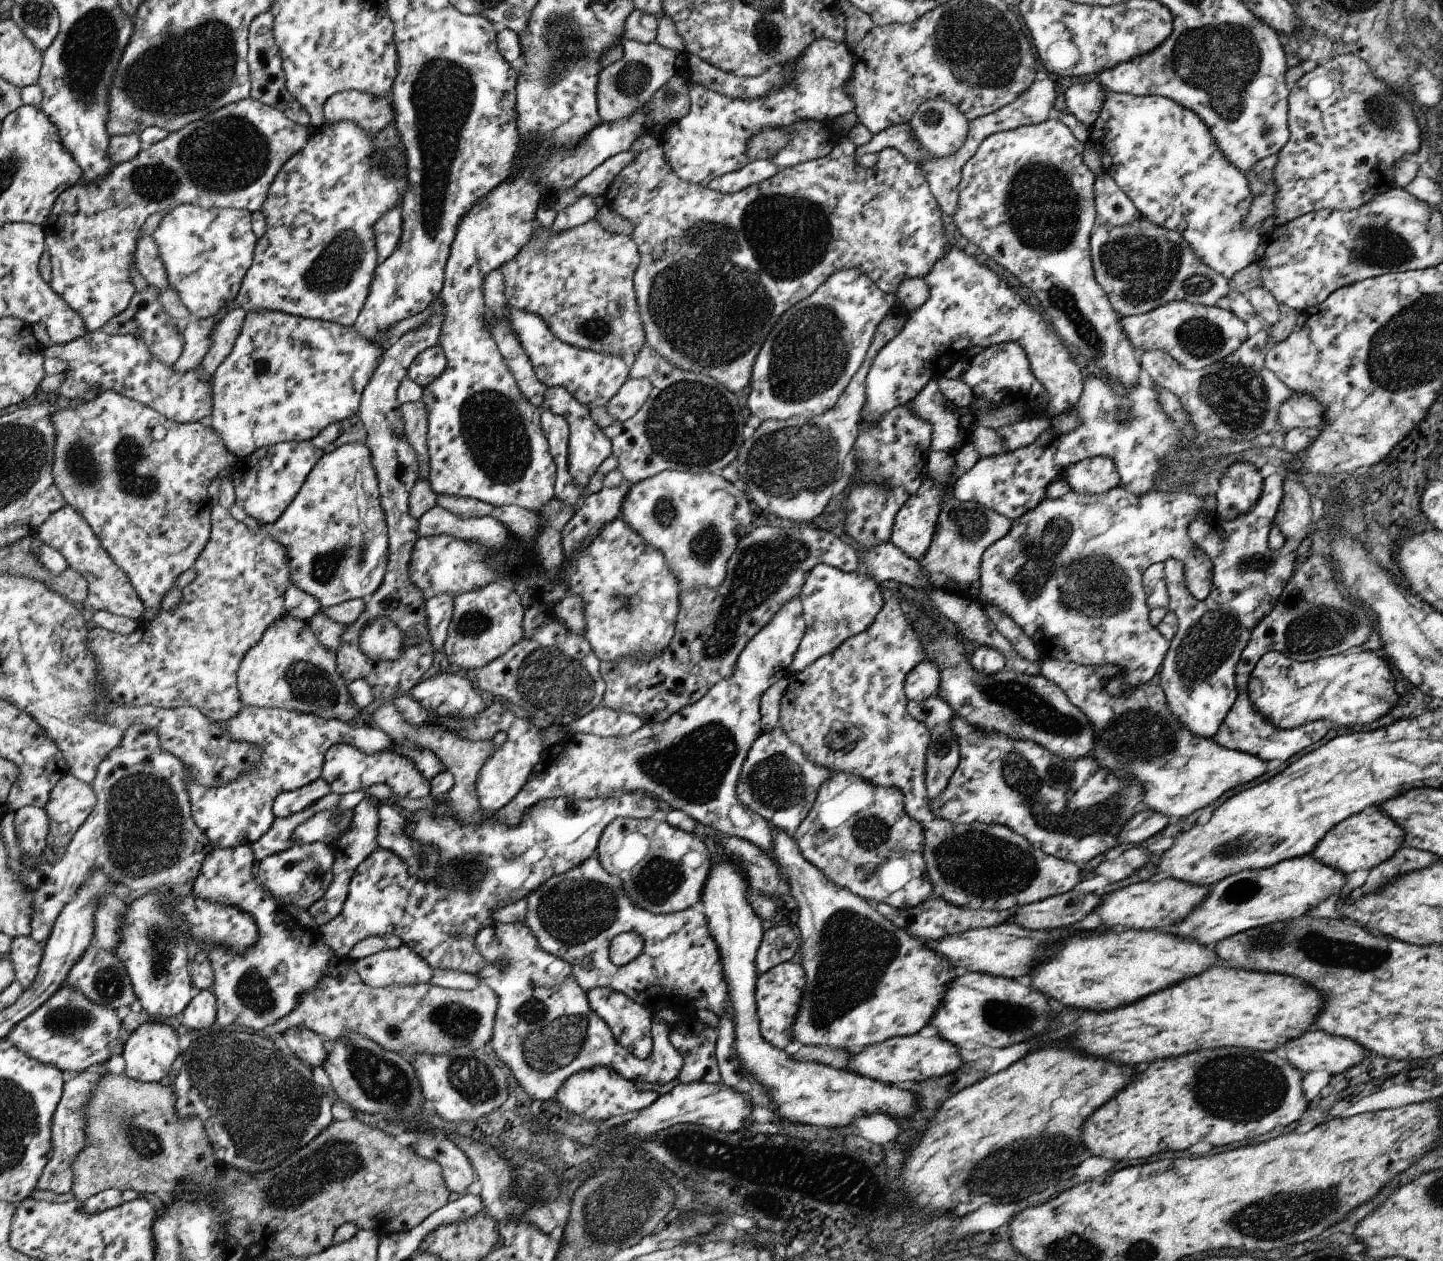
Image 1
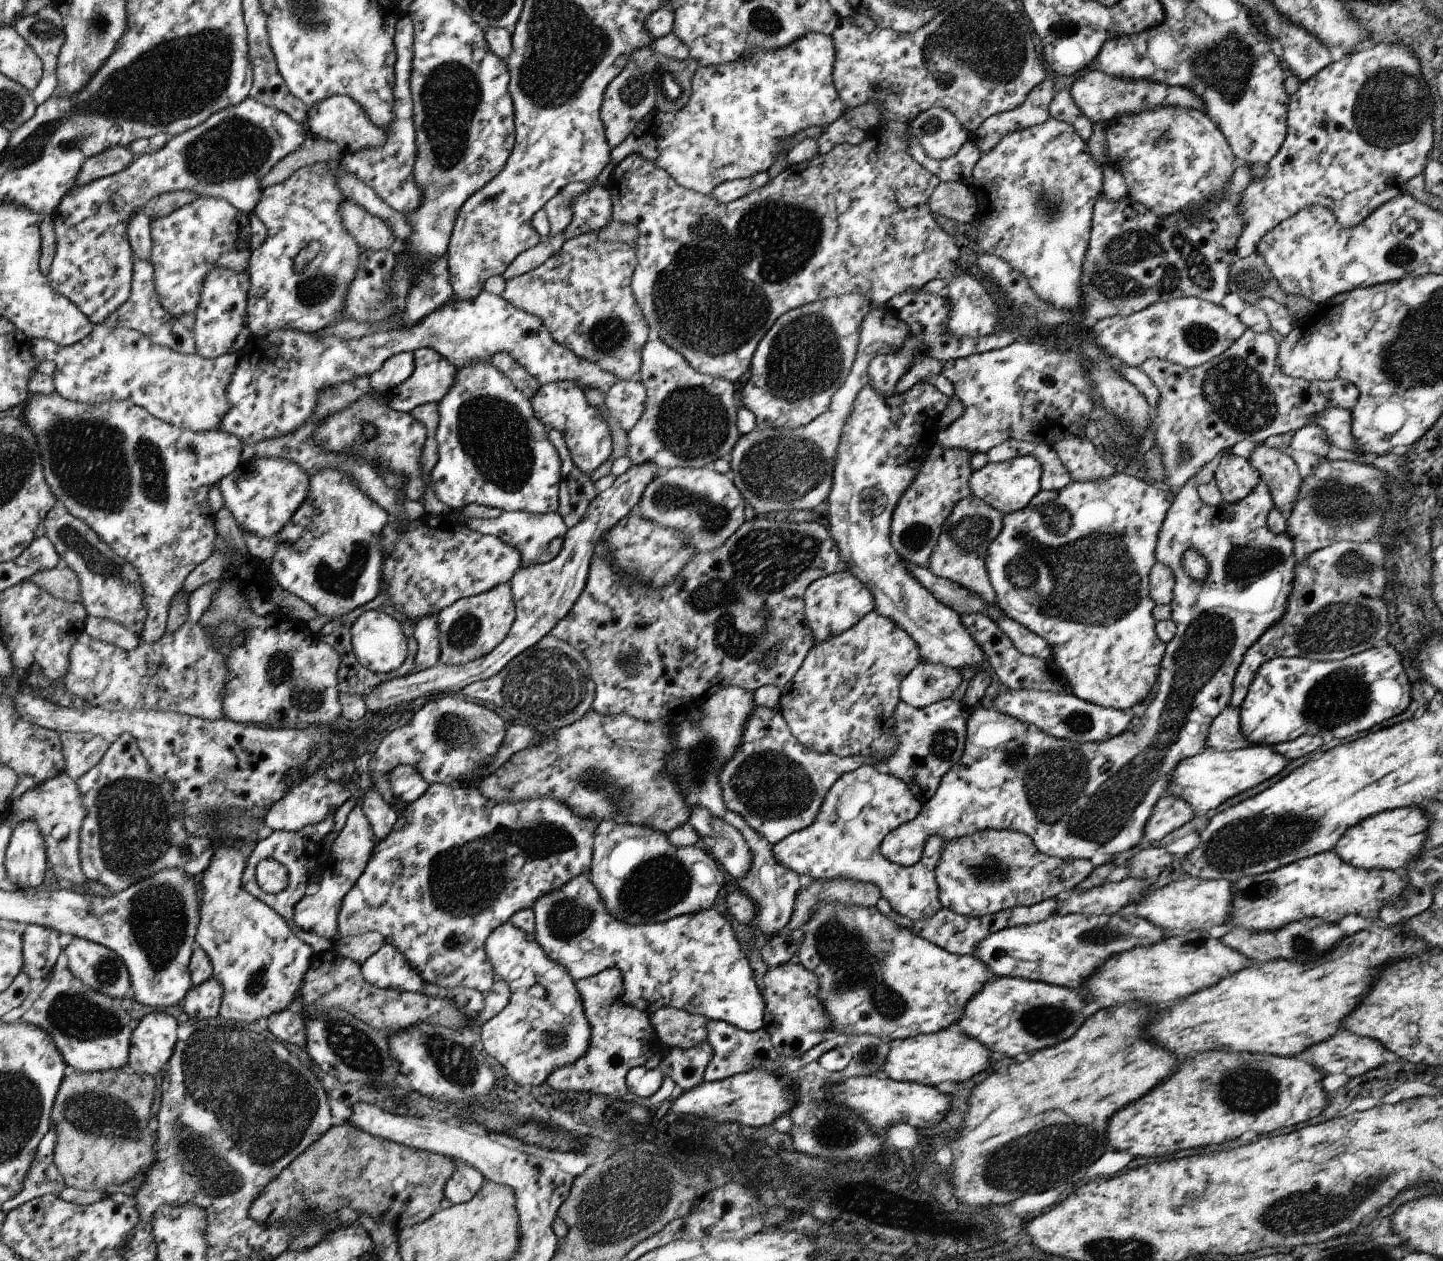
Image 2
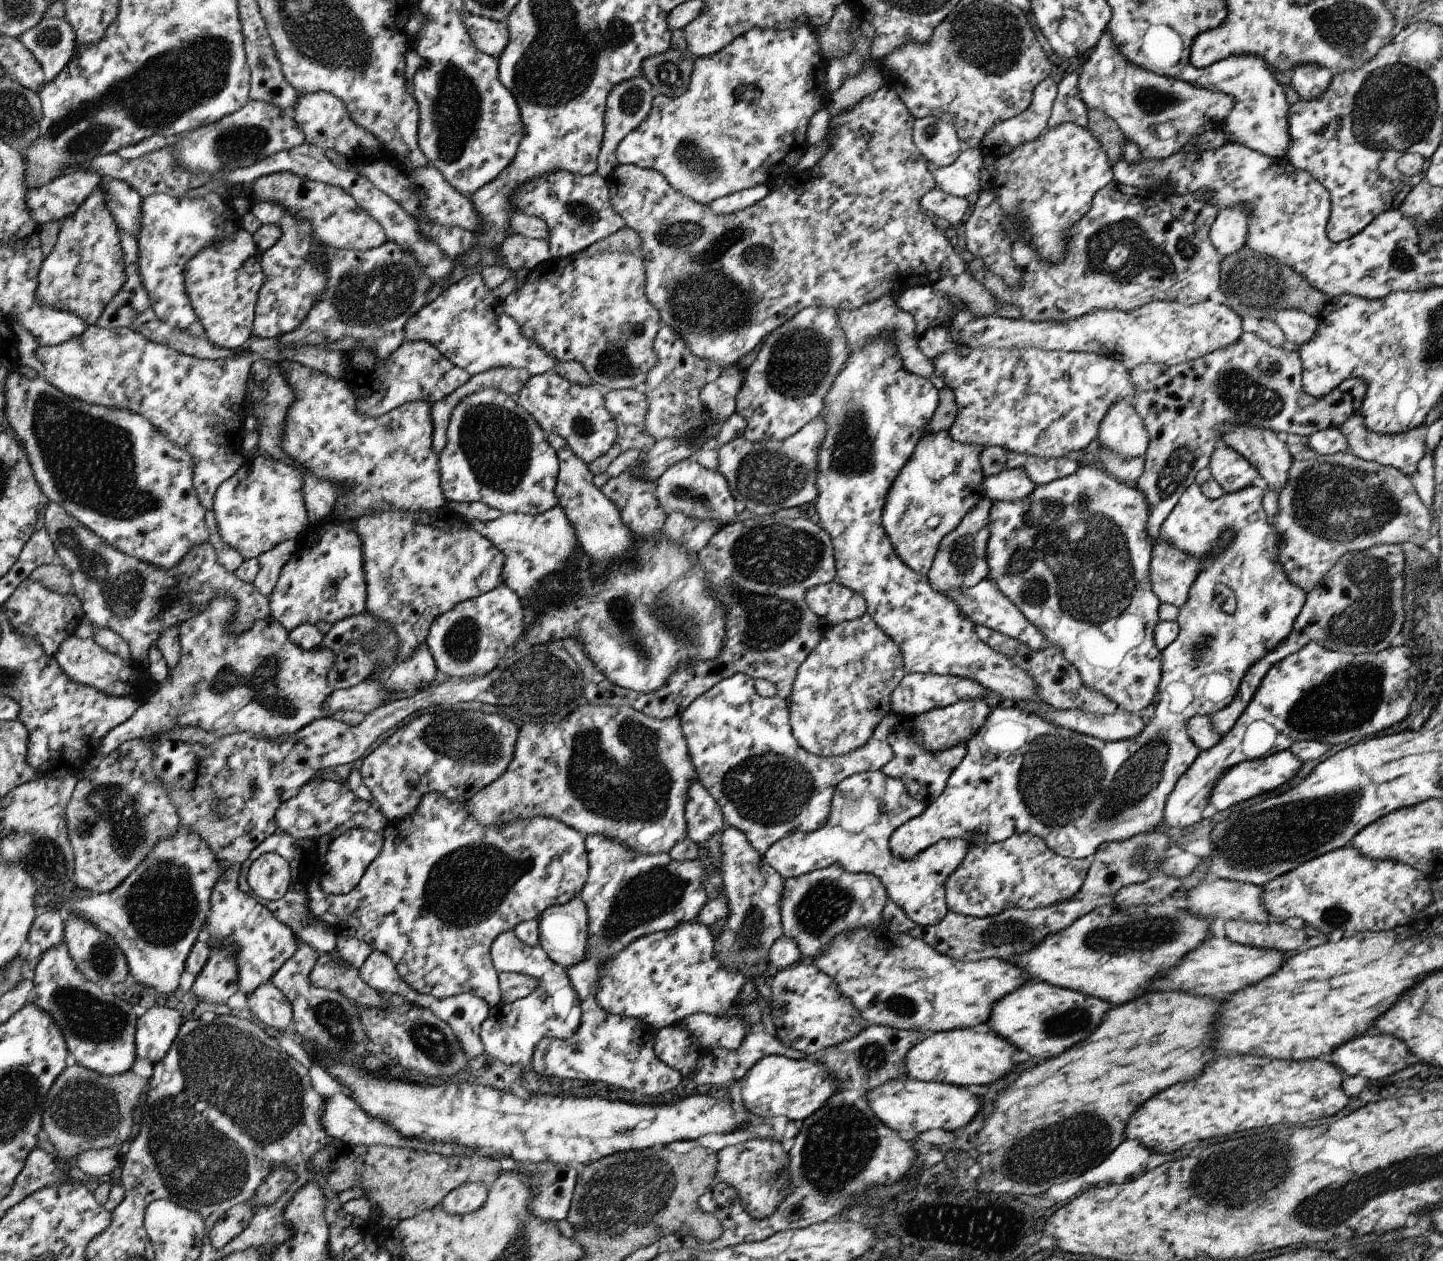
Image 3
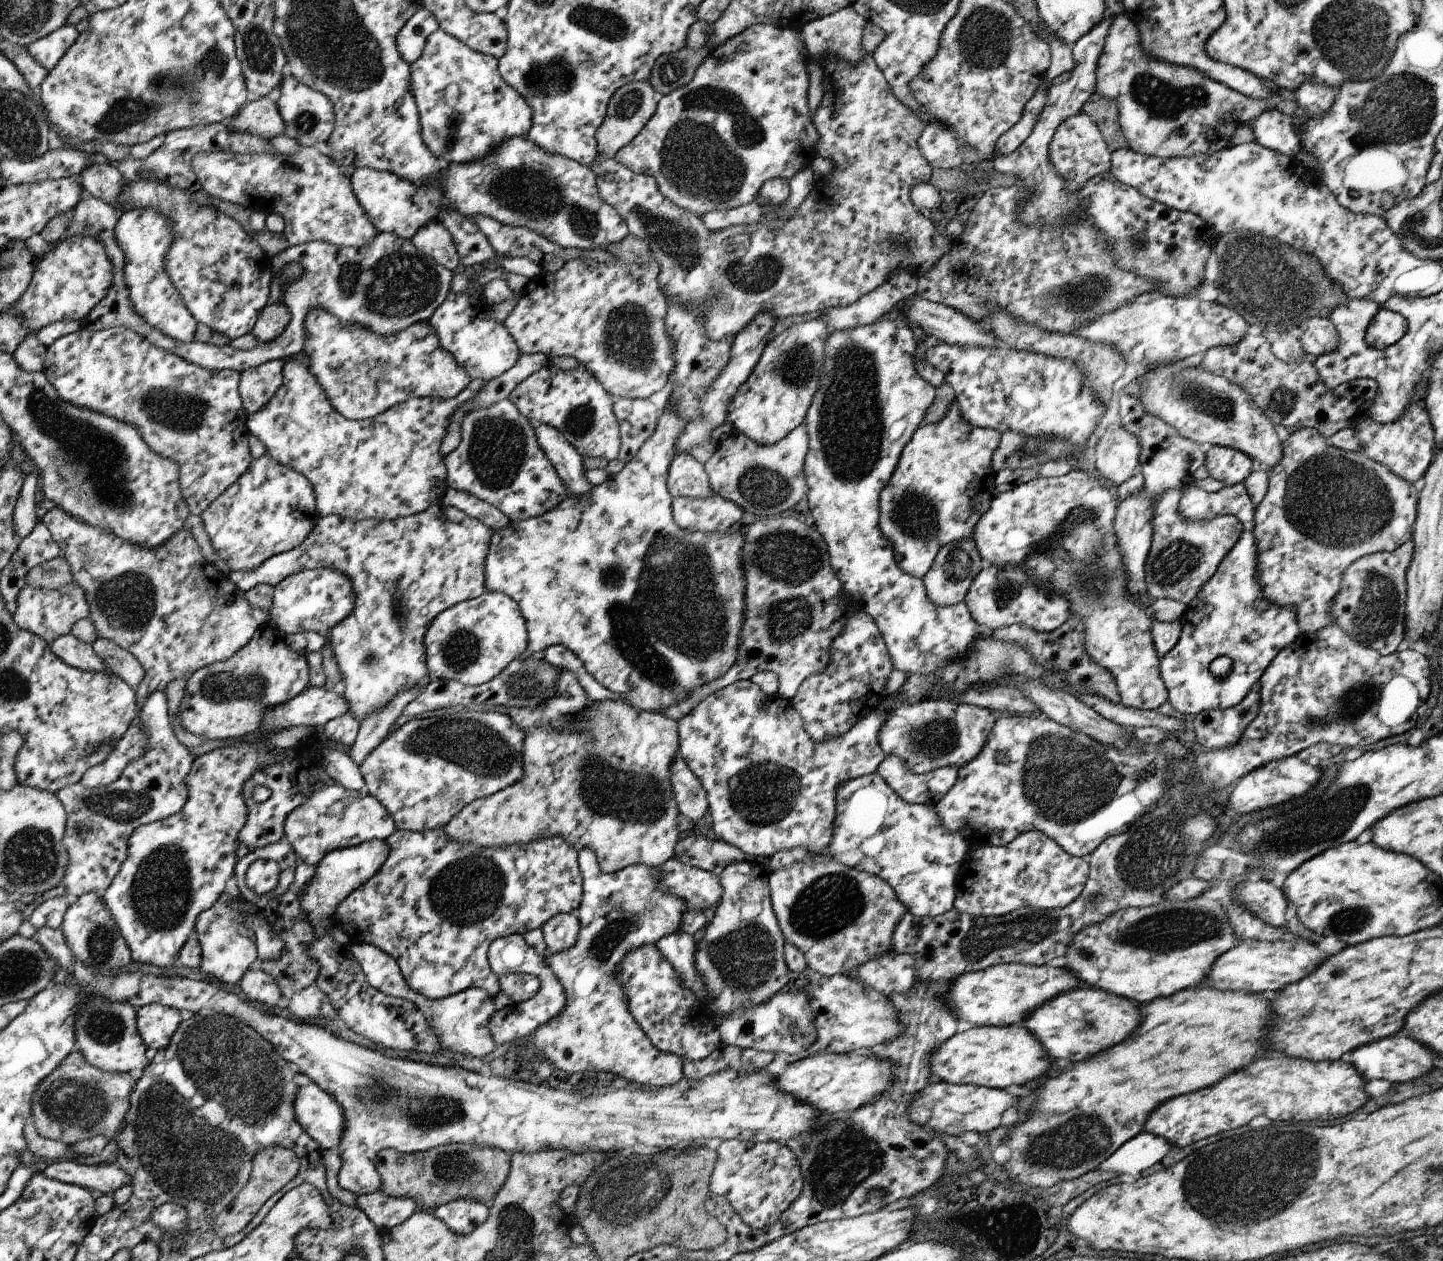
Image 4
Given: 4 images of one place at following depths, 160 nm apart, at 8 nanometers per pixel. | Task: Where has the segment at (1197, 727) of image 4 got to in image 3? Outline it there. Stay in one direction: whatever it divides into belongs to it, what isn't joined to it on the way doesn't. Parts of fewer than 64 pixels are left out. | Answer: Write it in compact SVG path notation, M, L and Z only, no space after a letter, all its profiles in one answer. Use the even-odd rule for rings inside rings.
M1377 545L1362 551L1351 551L1327 571L1311 591L1305 593L1303 606L1293 621L1287 638L1272 648L1247 670L1233 700L1209 716L1211 728L1222 737L1241 716L1255 694L1264 674L1282 658L1297 652L1309 641L1318 642L1325 649L1344 653L1378 653L1389 647L1389 642L1401 632L1404 621L1403 545Z

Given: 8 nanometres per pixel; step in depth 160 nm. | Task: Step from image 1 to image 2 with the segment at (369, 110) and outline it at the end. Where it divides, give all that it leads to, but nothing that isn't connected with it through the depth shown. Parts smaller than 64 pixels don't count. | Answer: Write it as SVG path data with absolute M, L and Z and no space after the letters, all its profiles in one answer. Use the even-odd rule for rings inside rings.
M334 95L319 101L313 108L309 108L305 124L311 131L311 135L333 140L342 154L382 147L387 140L384 130L376 127L358 103L347 95Z

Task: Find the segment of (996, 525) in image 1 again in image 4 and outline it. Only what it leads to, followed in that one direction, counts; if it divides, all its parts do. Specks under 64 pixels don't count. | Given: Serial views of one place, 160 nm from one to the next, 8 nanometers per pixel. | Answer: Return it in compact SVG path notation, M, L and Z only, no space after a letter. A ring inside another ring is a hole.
M972 536L942 546L934 556L929 570L921 578L926 597L938 607L953 606L964 602L965 593L982 568L981 562Z

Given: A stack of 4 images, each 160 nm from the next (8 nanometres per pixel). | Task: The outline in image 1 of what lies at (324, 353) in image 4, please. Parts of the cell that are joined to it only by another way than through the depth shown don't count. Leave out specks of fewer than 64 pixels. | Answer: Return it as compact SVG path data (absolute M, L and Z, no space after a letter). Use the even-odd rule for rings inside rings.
M437 344L427 347L415 355L408 366L405 378L423 388L434 381L445 369L445 352Z

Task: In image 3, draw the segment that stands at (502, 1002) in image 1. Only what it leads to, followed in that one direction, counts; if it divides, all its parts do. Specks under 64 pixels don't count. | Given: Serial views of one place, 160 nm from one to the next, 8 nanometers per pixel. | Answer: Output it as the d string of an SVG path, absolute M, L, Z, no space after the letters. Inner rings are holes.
M512 931L502 932L490 946L490 959L499 973L523 973L535 977L538 983L535 990L522 999L489 1009L478 1032L487 1056L503 1064L527 1066L542 1038L565 1040L577 1033L581 1022L577 995L567 979L565 968L551 961L541 946L527 946Z

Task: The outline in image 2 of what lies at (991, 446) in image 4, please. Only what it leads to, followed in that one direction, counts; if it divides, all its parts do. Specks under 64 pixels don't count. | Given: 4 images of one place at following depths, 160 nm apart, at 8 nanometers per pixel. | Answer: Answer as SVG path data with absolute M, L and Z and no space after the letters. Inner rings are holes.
M933 445L918 473L895 503L890 518L889 538L893 550L904 562L928 568L930 552L943 529L943 521L956 502L972 496L968 485L968 478L973 472L968 463L970 456L971 453L965 449L944 449Z

